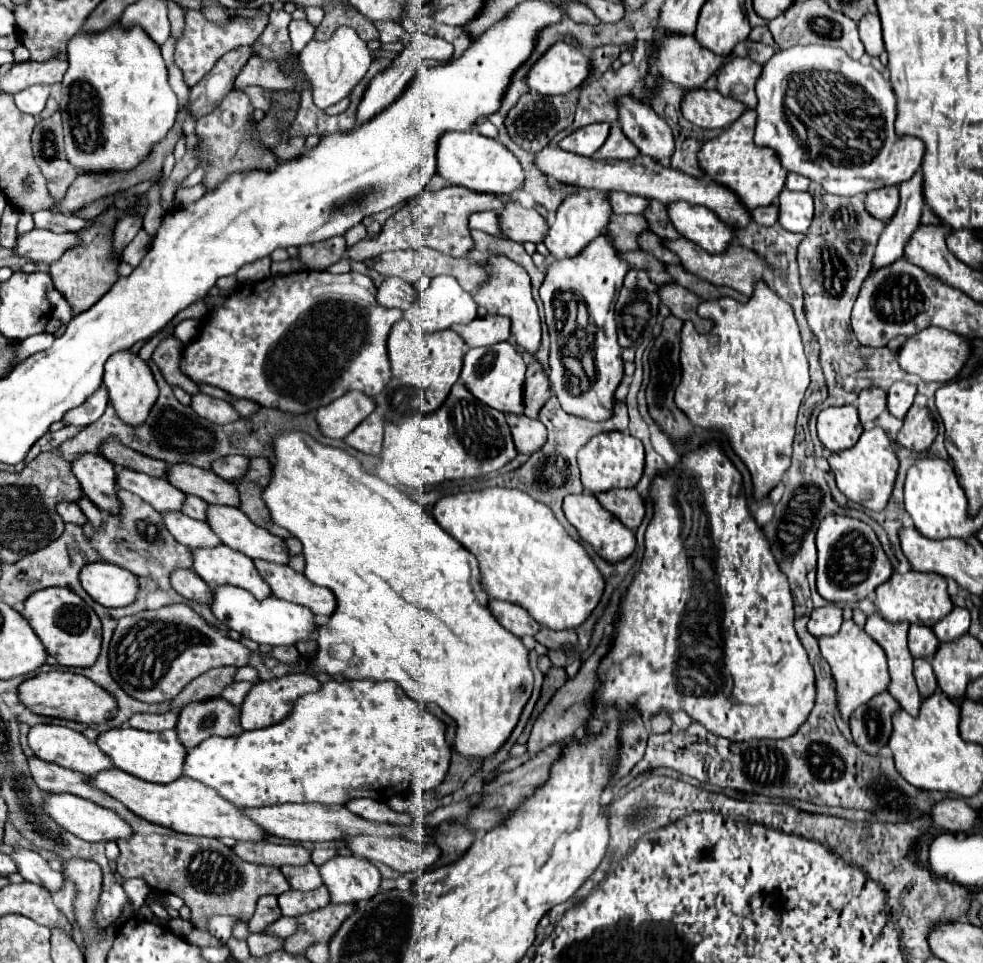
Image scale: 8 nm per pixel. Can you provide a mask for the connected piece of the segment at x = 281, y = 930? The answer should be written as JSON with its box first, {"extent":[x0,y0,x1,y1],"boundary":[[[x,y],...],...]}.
{"extent":[265,918,299,938],"boundary":[[[279,918],[277,922],[273,922],[271,926],[265,928],[265,932],[269,934],[277,934],[279,938],[287,938],[293,930],[297,930],[299,920],[297,918]]]}

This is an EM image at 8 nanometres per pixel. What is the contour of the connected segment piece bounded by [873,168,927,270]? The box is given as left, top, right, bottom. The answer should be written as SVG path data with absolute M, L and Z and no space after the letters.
M919 168L913 178L899 184L901 202L891 220L885 222L885 230L879 238L877 252L873 258L873 270L877 266L887 266L903 256L903 246L909 240L909 234L919 224L921 212L925 208L925 194L923 194L923 170Z

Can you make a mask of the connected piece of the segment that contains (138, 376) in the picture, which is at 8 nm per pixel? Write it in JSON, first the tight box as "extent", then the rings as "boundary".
{"extent":[105,350,159,426],"boundary":[[[119,350],[107,360],[105,386],[109,390],[109,398],[111,398],[117,414],[121,416],[123,422],[127,422],[131,426],[139,426],[139,422],[145,422],[145,418],[159,394],[159,388],[157,388],[157,382],[153,378],[149,364],[137,352],[131,352],[131,350]]]}

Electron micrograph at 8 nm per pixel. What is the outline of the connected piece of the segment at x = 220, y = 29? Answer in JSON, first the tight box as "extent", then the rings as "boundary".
{"extent":[175,6,271,88],"boundary":[[[263,6],[261,10],[263,10],[261,18],[241,18],[241,16],[237,16],[237,18],[231,18],[225,26],[217,26],[217,24],[207,22],[201,16],[200,11],[187,10],[185,32],[183,32],[183,38],[175,46],[175,64],[183,70],[183,80],[189,88],[193,84],[197,84],[225,52],[229,52],[237,46],[249,46],[257,40],[257,36],[261,36],[261,32],[267,26],[267,16],[271,12],[271,6]]]}

